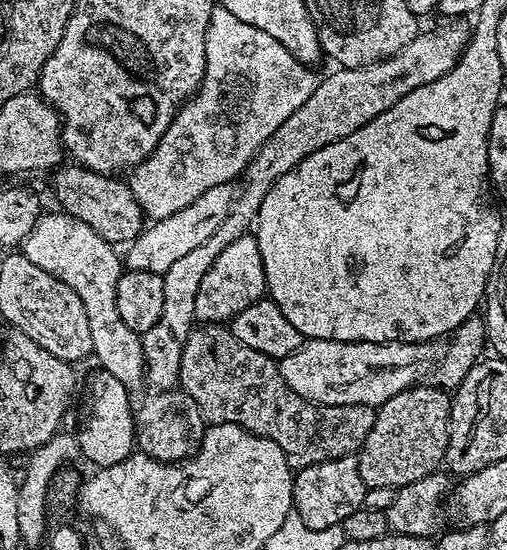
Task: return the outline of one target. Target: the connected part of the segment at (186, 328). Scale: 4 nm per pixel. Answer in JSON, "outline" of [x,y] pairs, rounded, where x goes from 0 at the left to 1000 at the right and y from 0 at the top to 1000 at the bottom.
{"outline":[[[895,40],[890,51],[872,51],[866,58],[840,58],[817,67],[797,91],[773,98],[763,109],[750,109],[742,116],[728,116],[716,124],[669,122],[667,131],[653,138],[635,138],[623,164],[615,164],[615,178],[584,200],[584,207],[568,213],[568,222],[513,265],[507,280],[493,289],[485,302],[481,325],[473,335],[473,353],[464,355],[462,371],[454,376],[454,393],[442,396],[434,418],[402,440],[387,455],[363,462],[341,484],[331,484],[327,495],[318,496],[323,513],[323,564],[316,564],[316,578],[308,578],[308,593],[300,600],[278,605],[280,651],[288,660],[284,691],[304,709],[343,709],[353,704],[355,651],[363,651],[363,622],[371,618],[375,598],[385,595],[383,565],[387,564],[387,527],[394,527],[394,513],[402,498],[410,498],[410,484],[426,476],[434,455],[462,440],[465,433],[487,427],[503,413],[513,367],[529,345],[568,309],[576,309],[607,280],[623,280],[639,265],[655,258],[671,258],[671,251],[686,251],[704,233],[716,233],[734,215],[757,207],[789,178],[813,171],[828,156],[844,149],[860,149],[876,135],[892,127],[911,107],[923,82],[923,51],[917,42]]]}

